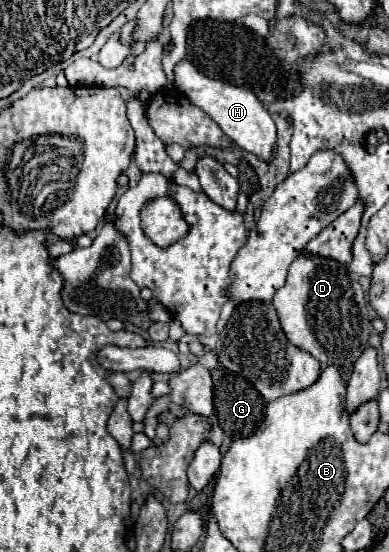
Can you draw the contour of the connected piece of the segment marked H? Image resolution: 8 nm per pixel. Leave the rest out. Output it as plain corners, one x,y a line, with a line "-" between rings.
180,60
174,66
174,86
180,90
194,106
202,108
226,136
230,136
240,148
260,156
262,160
270,160
272,150
276,146
276,126
270,118
270,112
262,106
262,102
254,96
252,90
234,86
230,82
210,78
202,74
190,60

